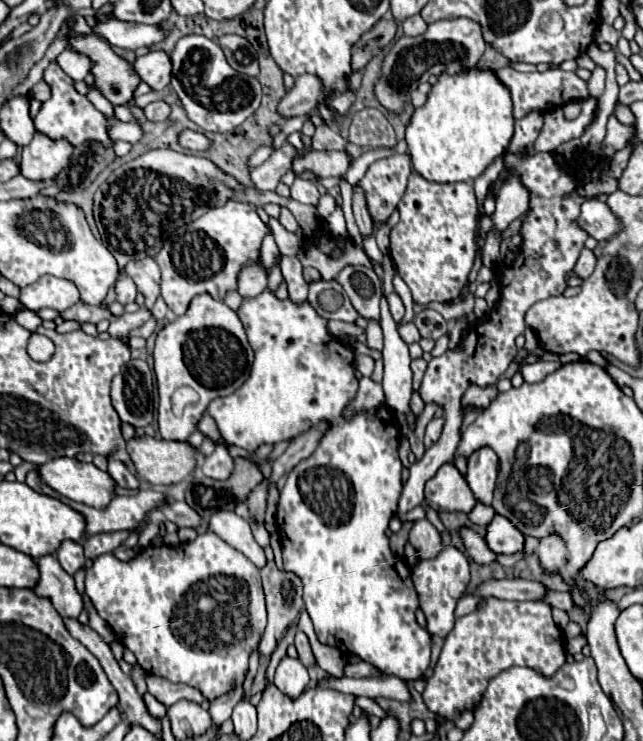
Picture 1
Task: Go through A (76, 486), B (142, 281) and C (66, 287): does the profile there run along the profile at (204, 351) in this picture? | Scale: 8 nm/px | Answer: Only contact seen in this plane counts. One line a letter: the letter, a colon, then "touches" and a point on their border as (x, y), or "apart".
A: apart
B: apart
C: apart

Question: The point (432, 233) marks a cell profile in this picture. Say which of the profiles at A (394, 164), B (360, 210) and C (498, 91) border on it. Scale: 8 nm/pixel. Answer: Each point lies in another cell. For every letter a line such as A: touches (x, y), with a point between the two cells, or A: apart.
A: touches (405, 190)
B: apart
C: touches (439, 182)

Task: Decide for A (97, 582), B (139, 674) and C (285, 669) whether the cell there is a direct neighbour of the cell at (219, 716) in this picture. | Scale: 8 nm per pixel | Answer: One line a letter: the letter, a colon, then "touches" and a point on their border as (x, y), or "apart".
A: touches (226, 692)
B: apart
C: apart

